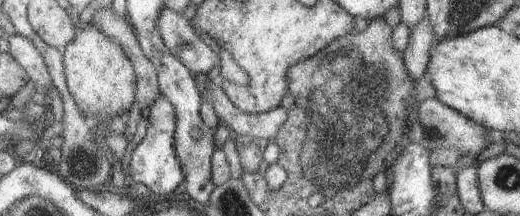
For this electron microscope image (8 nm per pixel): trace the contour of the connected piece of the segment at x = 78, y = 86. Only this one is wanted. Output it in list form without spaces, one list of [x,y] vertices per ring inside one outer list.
[[[87,24],[83,30],[77,31],[73,40],[65,46],[62,64],[68,92],[83,118],[91,117],[106,124],[115,115],[128,112],[135,100],[135,72],[122,47],[115,40],[103,35],[93,25]]]

